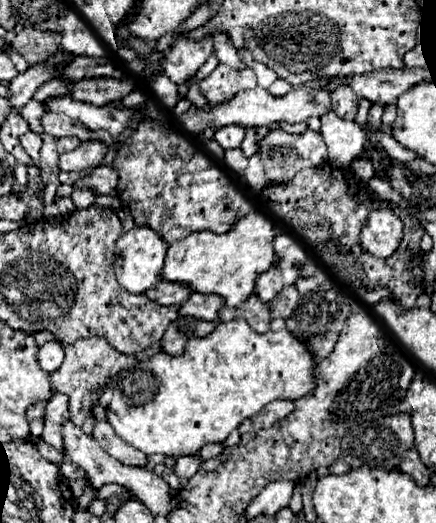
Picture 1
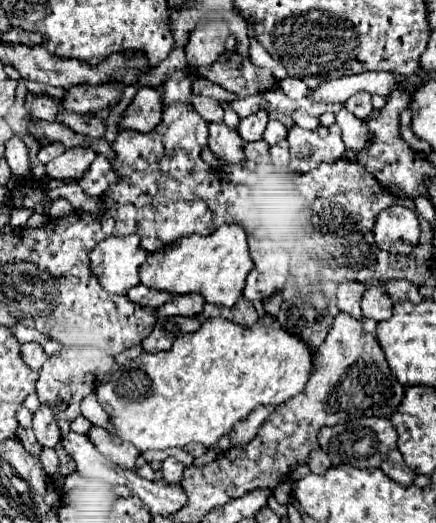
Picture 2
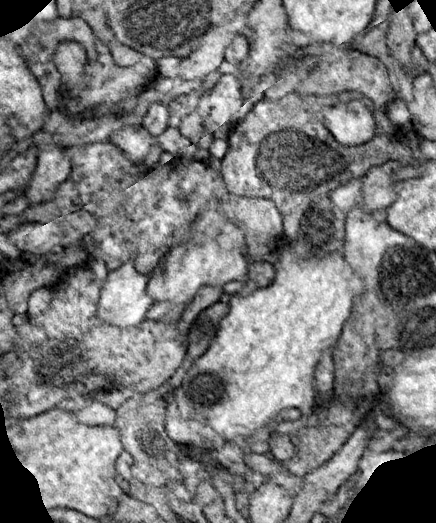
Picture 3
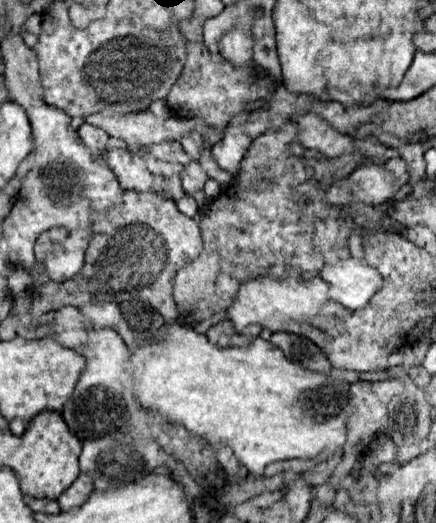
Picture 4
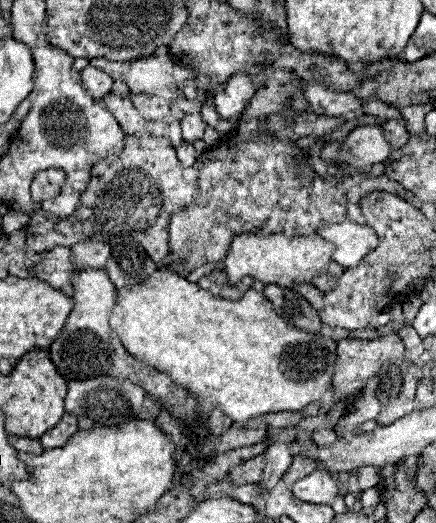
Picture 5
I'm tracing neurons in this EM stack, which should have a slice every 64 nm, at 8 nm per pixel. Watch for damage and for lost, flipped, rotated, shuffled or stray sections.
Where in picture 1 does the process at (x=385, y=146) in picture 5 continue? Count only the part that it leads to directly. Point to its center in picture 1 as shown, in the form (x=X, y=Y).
(x=92, y=154)

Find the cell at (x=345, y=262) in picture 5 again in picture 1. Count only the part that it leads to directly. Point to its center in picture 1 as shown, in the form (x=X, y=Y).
(x=140, y=253)

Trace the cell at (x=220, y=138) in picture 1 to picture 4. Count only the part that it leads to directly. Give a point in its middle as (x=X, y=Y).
(x=191, y=143)

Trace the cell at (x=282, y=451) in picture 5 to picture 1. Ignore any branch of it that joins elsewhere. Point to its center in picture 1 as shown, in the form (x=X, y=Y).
(x=187, y=466)

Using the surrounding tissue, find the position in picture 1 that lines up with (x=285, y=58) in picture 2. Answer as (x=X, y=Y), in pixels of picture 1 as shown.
(x=270, y=59)

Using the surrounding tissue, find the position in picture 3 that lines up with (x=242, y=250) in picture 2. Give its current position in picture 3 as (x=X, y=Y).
(x=228, y=219)

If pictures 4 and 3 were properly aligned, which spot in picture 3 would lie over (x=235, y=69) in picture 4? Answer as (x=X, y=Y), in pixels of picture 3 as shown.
(x=82, y=74)

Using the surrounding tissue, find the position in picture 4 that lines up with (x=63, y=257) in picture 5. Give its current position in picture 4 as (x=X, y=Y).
(x=70, y=315)

